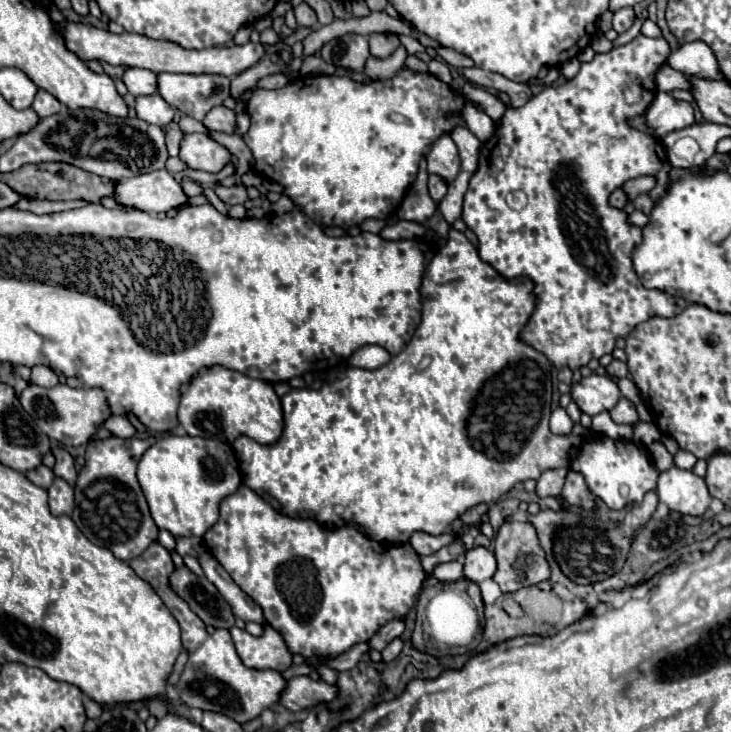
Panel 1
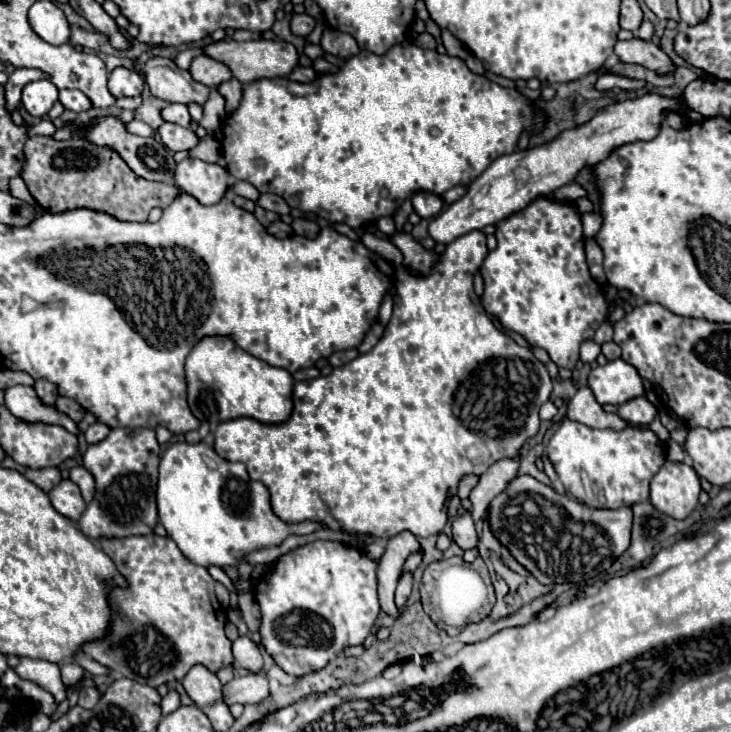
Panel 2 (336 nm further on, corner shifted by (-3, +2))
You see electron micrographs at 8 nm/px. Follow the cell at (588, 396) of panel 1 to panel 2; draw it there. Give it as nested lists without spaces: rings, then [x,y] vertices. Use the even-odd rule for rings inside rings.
[[[614,359],[592,369],[588,375],[588,387],[594,391],[600,405],[622,405],[624,401],[644,395],[642,377],[624,359]]]

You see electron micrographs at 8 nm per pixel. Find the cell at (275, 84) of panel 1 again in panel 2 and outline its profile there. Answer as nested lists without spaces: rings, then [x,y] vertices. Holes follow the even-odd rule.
[[[296,67],[294,73],[290,75],[292,81],[300,81],[300,83],[310,83],[318,77],[318,73],[312,67]]]

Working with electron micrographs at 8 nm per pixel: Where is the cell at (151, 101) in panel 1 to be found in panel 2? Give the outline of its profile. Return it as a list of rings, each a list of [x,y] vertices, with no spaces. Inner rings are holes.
[[[170,103],[170,105],[162,111],[162,117],[164,117],[164,121],[178,123],[178,125],[182,125],[182,127],[190,127],[190,123],[192,123],[190,113],[188,113],[188,107],[186,107],[186,105],[180,105],[180,103]]]

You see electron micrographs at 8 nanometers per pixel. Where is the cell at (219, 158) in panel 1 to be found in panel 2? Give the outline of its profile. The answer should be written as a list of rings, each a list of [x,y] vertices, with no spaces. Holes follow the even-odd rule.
[[[162,123],[156,131],[158,131],[162,143],[170,151],[188,151],[198,143],[198,137],[194,135],[192,129],[180,127],[176,123]]]

